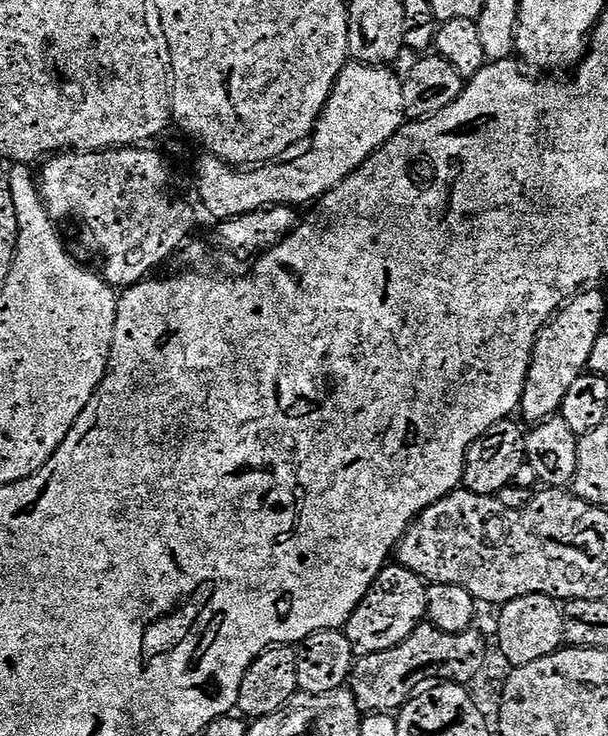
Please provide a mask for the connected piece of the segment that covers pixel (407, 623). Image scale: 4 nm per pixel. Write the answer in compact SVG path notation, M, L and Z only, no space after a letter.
M399 566L385 567L348 619L346 635L353 657L377 656L397 648L406 638L410 638L412 631L425 623L428 614L428 589L429 585L413 572Z

